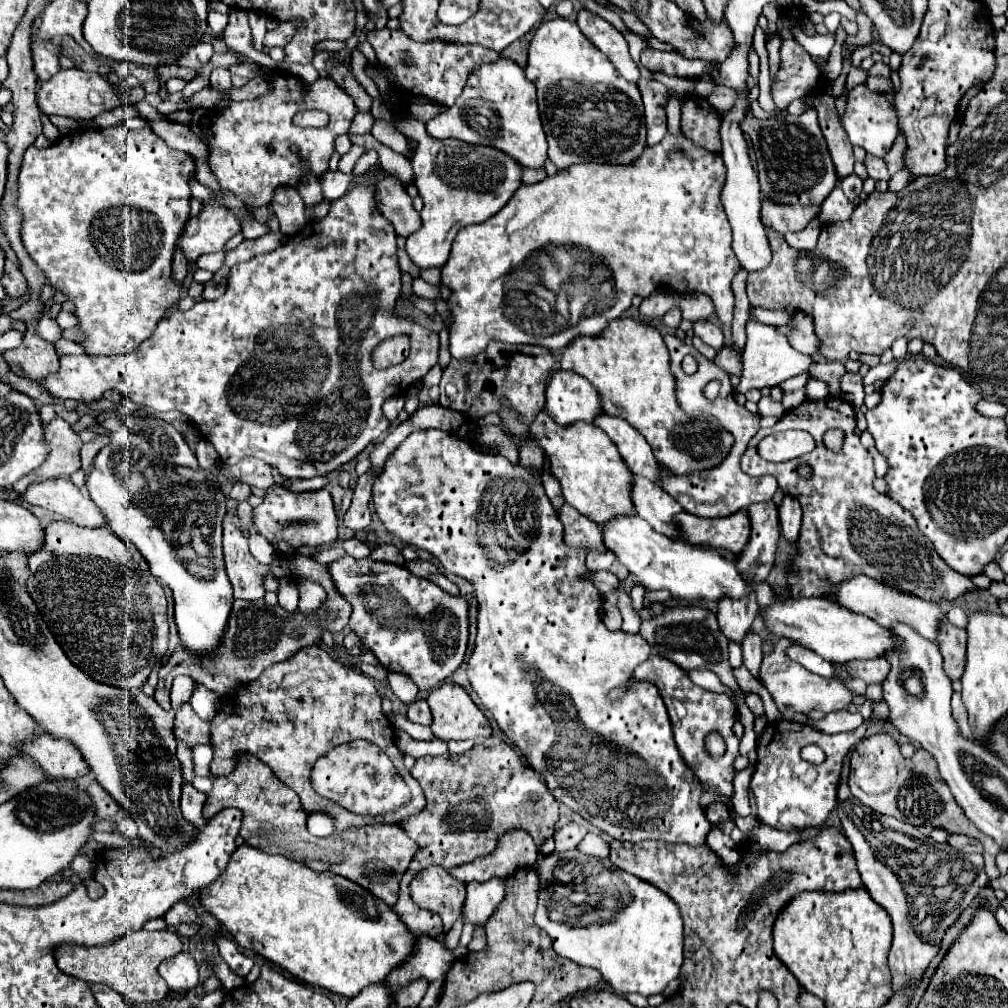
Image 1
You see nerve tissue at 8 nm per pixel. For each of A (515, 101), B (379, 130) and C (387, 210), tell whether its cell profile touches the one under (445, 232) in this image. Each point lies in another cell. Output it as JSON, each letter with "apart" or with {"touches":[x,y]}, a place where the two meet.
{"A":{"touches":[472,144]},"B":{"touches":[399,130]},"C":{"touches":[419,227]}}

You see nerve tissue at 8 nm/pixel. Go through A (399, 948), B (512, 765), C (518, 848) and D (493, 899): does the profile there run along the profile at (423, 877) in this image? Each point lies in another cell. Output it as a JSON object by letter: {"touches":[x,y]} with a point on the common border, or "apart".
{"A":"apart","B":{"touches":[423,907]},"C":{"touches":[455,877]},"D":{"touches":[464,900]}}

